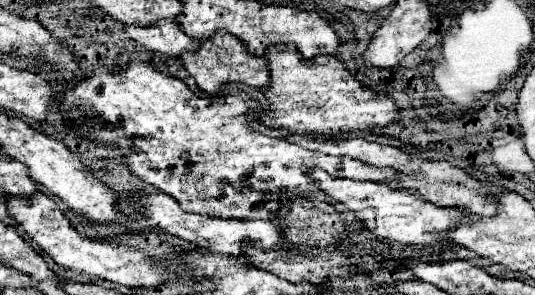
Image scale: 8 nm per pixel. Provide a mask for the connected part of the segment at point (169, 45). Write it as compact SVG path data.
M164 19L150 27L130 25L130 27L126 27L126 31L128 31L130 39L140 43L142 47L164 53L174 59L178 59L184 51L196 53L200 49L200 43L194 41L192 37L188 37L174 19Z

